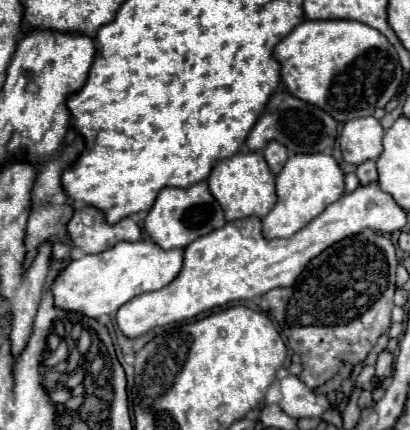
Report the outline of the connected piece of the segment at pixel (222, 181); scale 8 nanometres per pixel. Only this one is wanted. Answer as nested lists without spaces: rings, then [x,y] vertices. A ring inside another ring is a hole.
[[[238,152],[226,160],[220,160],[210,178],[208,178],[208,188],[212,192],[212,196],[218,200],[218,204],[224,210],[226,220],[238,220],[238,218],[246,218],[246,216],[258,216],[264,218],[270,208],[274,208],[276,204],[276,188],[274,188],[276,176],[270,172],[264,156],[260,152]]]

